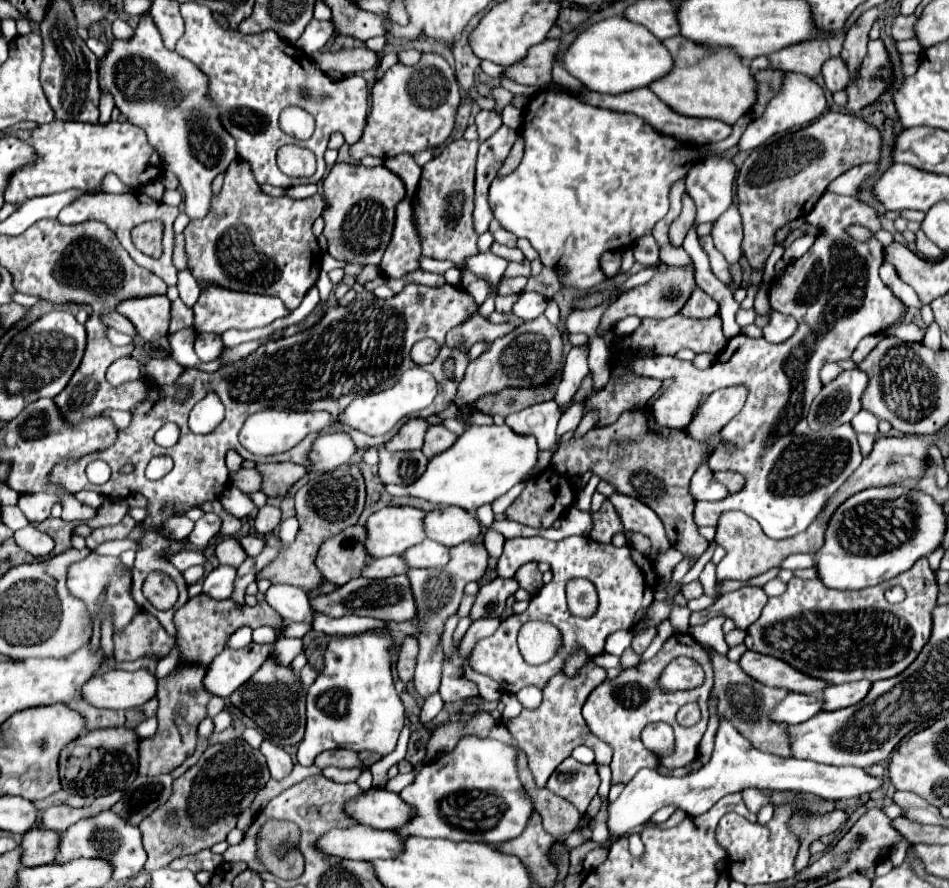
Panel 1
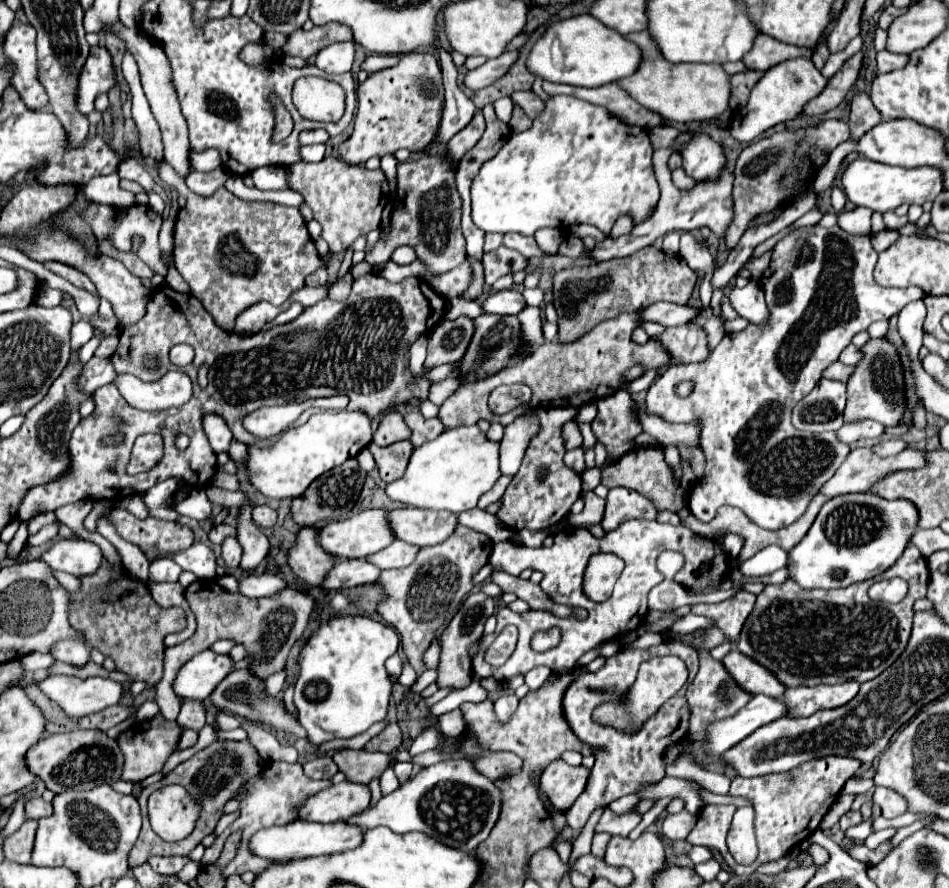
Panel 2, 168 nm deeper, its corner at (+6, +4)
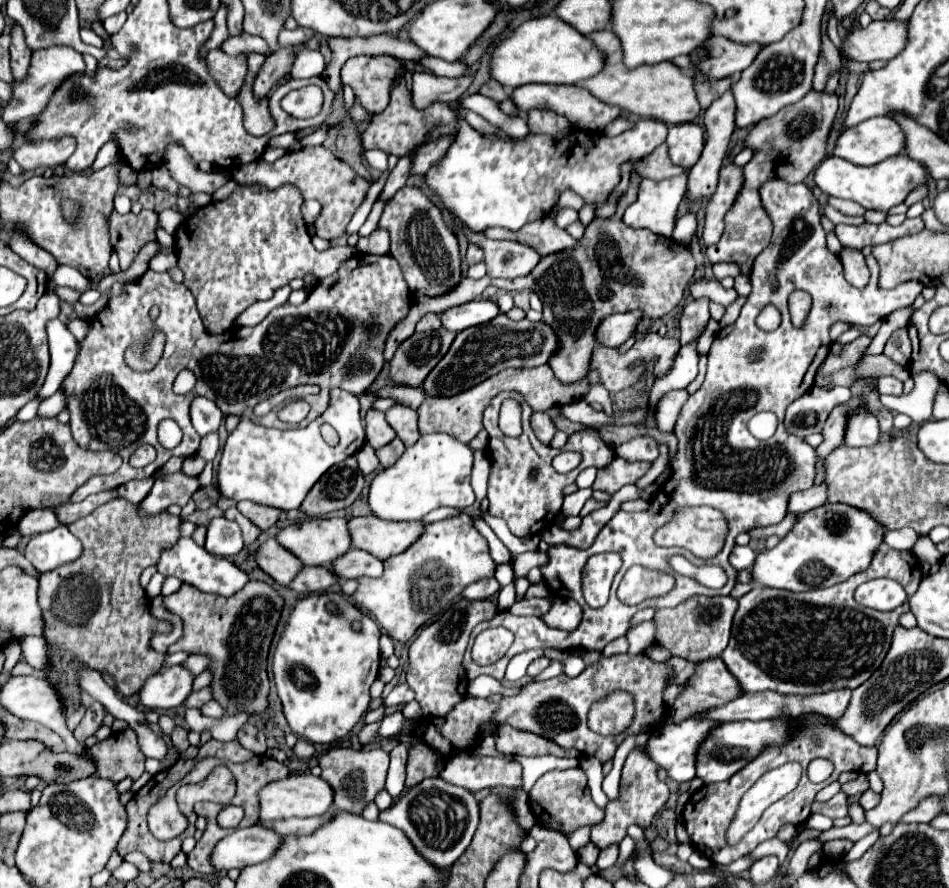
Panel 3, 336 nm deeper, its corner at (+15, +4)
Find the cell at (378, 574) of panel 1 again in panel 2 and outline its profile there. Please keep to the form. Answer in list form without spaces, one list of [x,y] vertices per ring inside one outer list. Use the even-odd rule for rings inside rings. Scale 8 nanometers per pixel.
[[[366,558],[362,560],[338,560],[330,574],[324,580],[324,588],[332,590],[348,590],[360,584],[376,582],[380,576],[380,568],[374,568]]]

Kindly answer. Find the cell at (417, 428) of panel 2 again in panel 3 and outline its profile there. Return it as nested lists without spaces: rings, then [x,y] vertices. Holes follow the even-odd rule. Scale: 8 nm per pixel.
[[[391,406],[387,412],[387,422],[395,428],[397,436],[403,440],[405,446],[415,444],[419,438],[419,428],[417,428],[417,412],[405,406]]]

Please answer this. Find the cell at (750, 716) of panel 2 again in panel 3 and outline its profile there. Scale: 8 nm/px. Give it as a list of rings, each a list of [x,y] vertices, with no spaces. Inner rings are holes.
[[[685,720],[681,724],[671,724],[667,728],[657,728],[653,730],[653,734],[649,736],[647,744],[645,744],[645,754],[661,768],[667,772],[667,776],[675,782],[689,782],[695,776],[695,756],[699,750],[699,744],[705,740],[705,736],[709,734],[709,730],[717,726],[717,722],[713,720]]]

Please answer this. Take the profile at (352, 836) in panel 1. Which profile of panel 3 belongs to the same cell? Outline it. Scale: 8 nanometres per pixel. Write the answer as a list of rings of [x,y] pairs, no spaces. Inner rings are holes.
[[[261,826],[235,830],[217,842],[211,852],[211,866],[217,872],[227,872],[231,868],[241,870],[267,860],[279,848],[277,844],[281,844],[281,836]]]

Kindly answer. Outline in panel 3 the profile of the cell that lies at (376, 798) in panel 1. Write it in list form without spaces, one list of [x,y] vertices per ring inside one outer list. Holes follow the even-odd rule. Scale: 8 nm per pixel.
[[[291,774],[285,780],[277,780],[273,784],[267,784],[259,792],[259,818],[261,820],[283,820],[291,816],[307,818],[307,816],[319,816],[325,814],[333,804],[333,788],[323,780],[315,778],[313,774]]]

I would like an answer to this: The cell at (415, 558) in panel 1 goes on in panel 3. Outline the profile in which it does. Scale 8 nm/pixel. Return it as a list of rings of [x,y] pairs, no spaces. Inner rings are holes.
[[[349,550],[349,552],[345,552],[345,556],[339,556],[337,560],[333,560],[333,566],[329,566],[329,568],[341,580],[361,578],[361,576],[377,578],[383,574],[383,562],[365,550]]]

